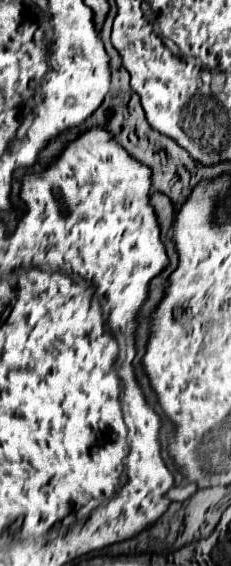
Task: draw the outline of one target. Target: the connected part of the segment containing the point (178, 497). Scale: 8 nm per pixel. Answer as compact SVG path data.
M186 483L186 485L179 485L172 487L165 495L173 502L183 502L198 491L198 486L195 483Z

